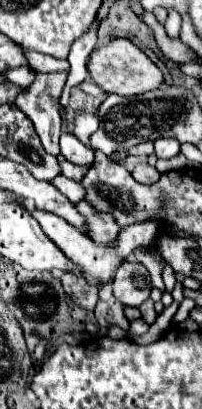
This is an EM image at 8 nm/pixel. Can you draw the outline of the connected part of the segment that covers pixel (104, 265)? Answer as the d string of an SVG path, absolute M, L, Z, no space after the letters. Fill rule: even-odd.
M35 209L35 211L31 211L31 215L39 221L43 233L65 253L65 257L71 259L71 261L81 269L83 275L93 277L99 285L109 283L109 281L113 279L115 269L121 265L121 261L125 261L137 247L149 247L151 243L155 243L157 237L159 237L159 233L161 233L161 229L159 229L161 219L155 217L155 219L145 219L145 221L139 221L139 223L133 223L133 225L123 227L123 229L119 231L119 235L115 237L113 243L109 243L109 245L99 245L99 243L91 241L85 233L81 233L77 227L69 225L67 221L63 221L61 217L57 217L57 215L53 215L53 213L37 211L37 209Z

